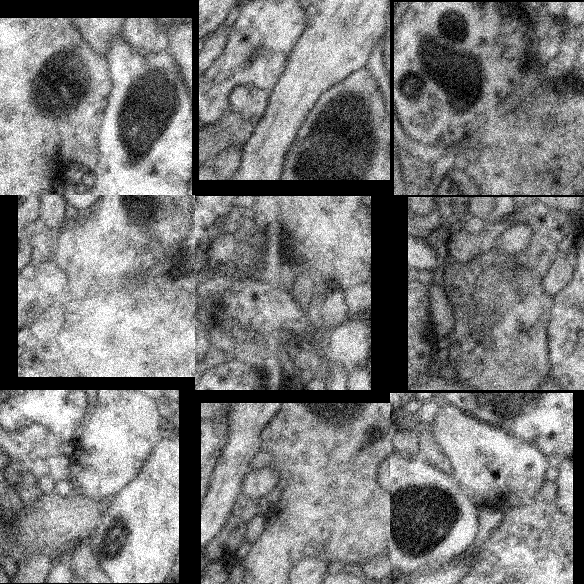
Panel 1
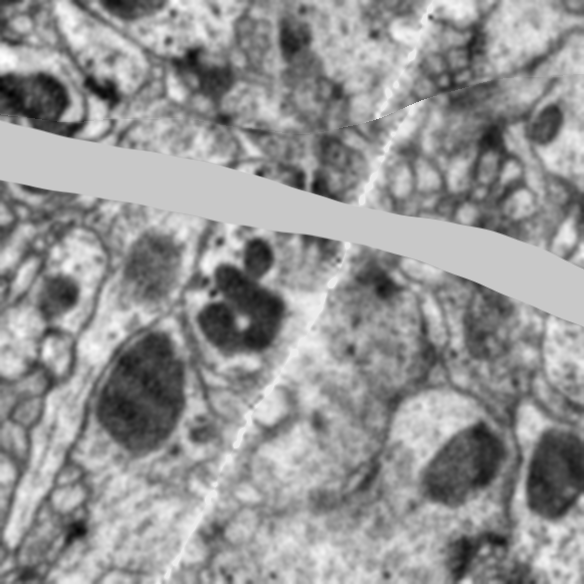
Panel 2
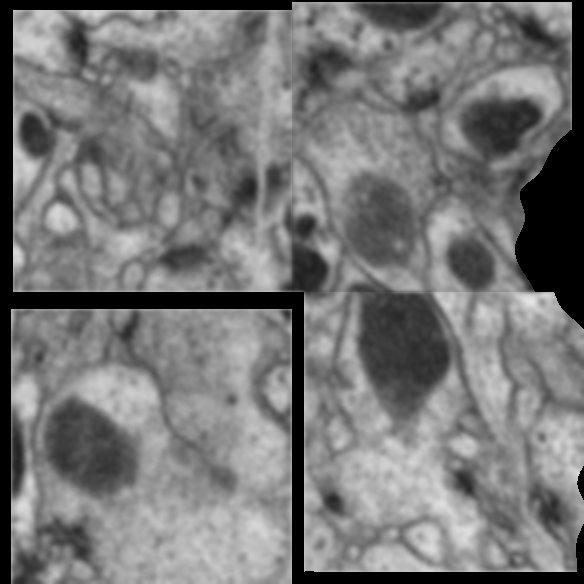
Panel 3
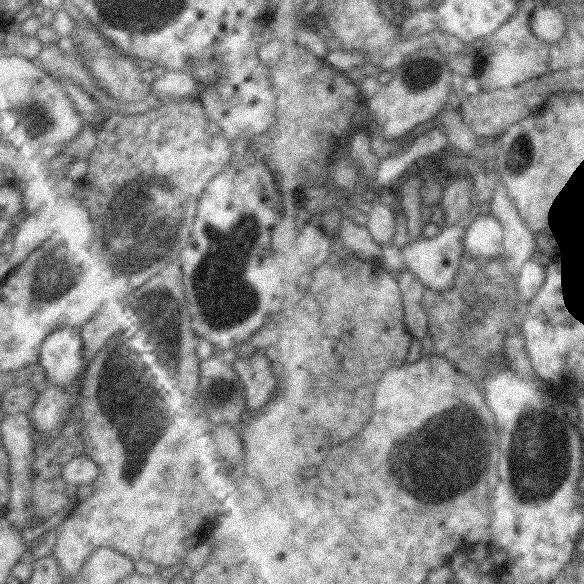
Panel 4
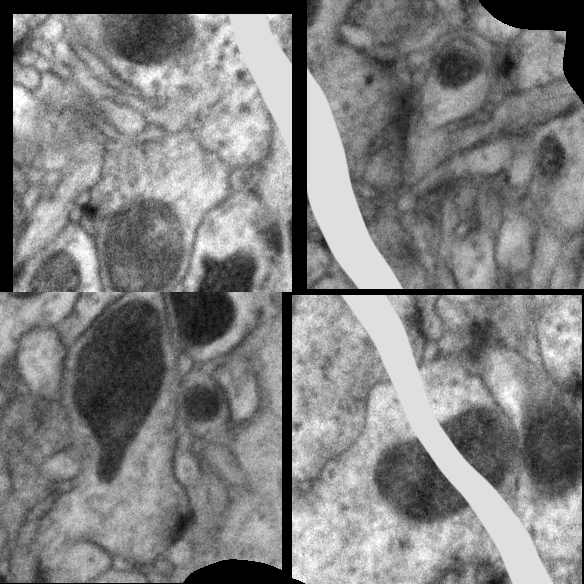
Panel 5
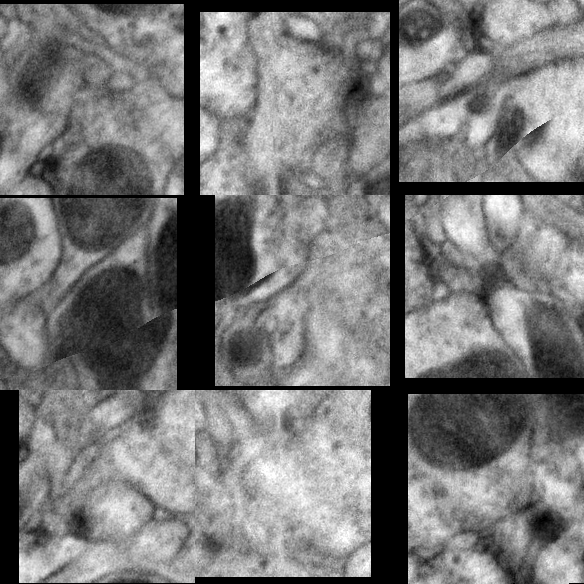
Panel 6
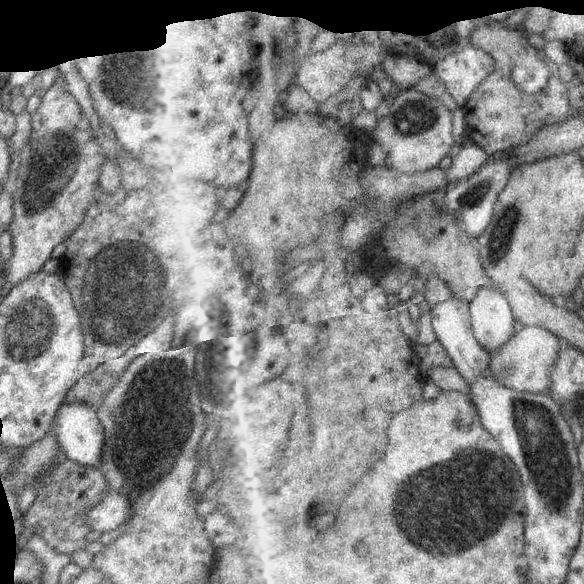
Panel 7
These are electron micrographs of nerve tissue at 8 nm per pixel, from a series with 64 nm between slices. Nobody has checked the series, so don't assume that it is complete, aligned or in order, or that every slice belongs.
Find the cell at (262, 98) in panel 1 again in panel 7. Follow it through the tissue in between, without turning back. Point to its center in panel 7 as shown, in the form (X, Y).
(76, 426)

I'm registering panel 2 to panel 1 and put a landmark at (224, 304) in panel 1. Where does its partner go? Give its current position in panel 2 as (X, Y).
(228, 103)

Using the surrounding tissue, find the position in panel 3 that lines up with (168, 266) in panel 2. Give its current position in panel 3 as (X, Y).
(360, 219)

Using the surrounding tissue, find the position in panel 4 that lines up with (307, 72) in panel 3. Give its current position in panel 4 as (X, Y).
(223, 79)

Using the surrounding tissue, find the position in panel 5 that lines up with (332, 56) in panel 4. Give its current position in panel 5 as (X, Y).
(370, 49)

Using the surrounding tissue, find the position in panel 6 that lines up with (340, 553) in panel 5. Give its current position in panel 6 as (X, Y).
(333, 491)

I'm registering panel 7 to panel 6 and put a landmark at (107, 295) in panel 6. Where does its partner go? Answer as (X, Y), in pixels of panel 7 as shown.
(156, 384)

